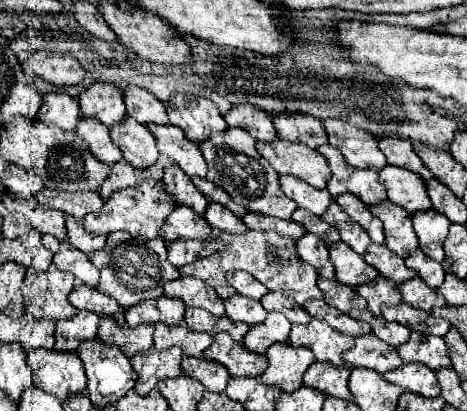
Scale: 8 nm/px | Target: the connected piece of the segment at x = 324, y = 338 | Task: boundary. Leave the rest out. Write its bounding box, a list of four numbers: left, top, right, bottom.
[289,319,355,367]

